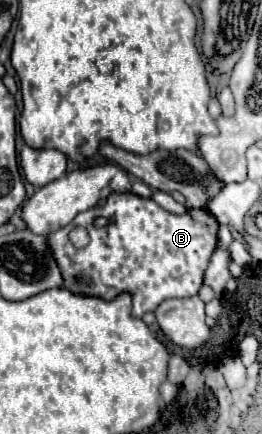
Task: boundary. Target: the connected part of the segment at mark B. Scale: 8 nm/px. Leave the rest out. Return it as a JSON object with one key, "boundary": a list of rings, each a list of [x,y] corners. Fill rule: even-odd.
{"boundary":[[[112,193],[108,195],[108,201],[104,207],[92,207],[76,215],[70,225],[50,233],[48,239],[52,239],[52,249],[56,251],[56,261],[60,263],[66,289],[74,293],[104,297],[104,299],[114,299],[118,293],[128,291],[132,293],[132,303],[134,303],[132,315],[142,317],[146,311],[154,311],[164,299],[190,297],[198,293],[204,281],[204,271],[208,267],[208,261],[218,245],[218,221],[208,209],[188,209],[184,215],[174,215],[162,209],[152,199],[144,199],[134,193]],[[94,215],[112,219],[112,223],[102,229],[96,229],[92,227]],[[76,225],[84,227],[90,235],[90,243],[82,249],[76,249],[68,237],[72,227]]]}

